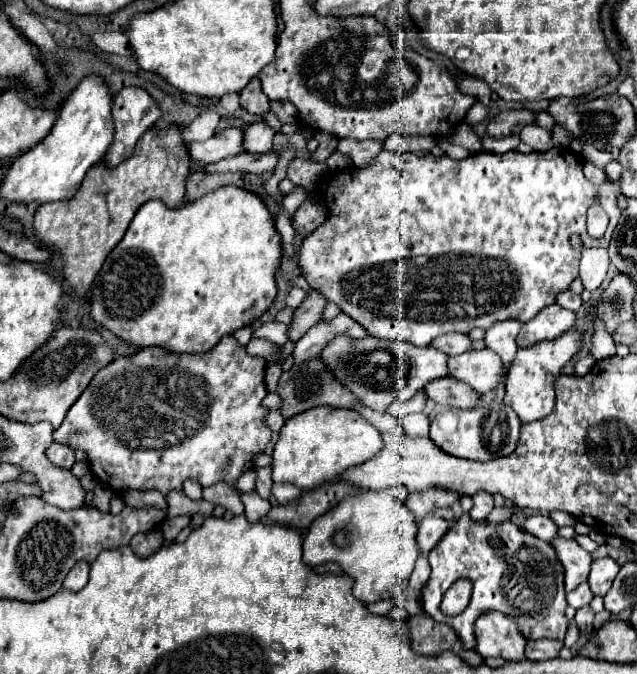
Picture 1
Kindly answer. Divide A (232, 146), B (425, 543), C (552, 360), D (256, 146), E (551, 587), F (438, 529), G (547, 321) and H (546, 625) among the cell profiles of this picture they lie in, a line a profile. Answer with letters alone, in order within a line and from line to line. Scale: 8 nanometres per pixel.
A
B F
C
D
E H
G

